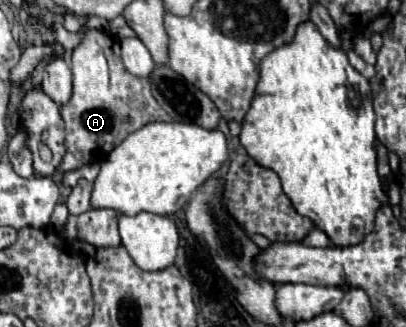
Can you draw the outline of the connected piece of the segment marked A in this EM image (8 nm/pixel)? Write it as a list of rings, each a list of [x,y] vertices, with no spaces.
[[[87,32],[81,44],[73,50],[71,112],[69,112],[69,102],[63,106],[63,122],[67,130],[65,138],[67,154],[61,162],[63,172],[77,170],[87,162],[101,162],[117,144],[121,144],[121,140],[125,140],[129,134],[133,134],[135,130],[143,128],[149,122],[171,122],[171,116],[157,104],[157,100],[153,100],[153,94],[149,92],[149,82],[125,70],[119,54],[119,40],[111,34],[101,34],[101,32],[97,36],[99,40],[95,40],[93,32]]]

